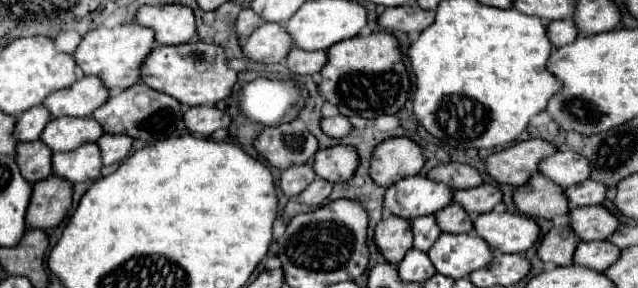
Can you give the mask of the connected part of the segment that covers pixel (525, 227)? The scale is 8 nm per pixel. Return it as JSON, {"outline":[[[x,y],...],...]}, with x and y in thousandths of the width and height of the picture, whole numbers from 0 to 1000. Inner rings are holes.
{"outline":[[[759,740],[749,747],[743,760],[743,795],[752,823],[759,823],[759,837],[765,837],[765,851],[771,851],[771,872],[784,872],[784,878],[824,878],[846,823],[846,788],[837,760],[815,747],[815,740]]]}

